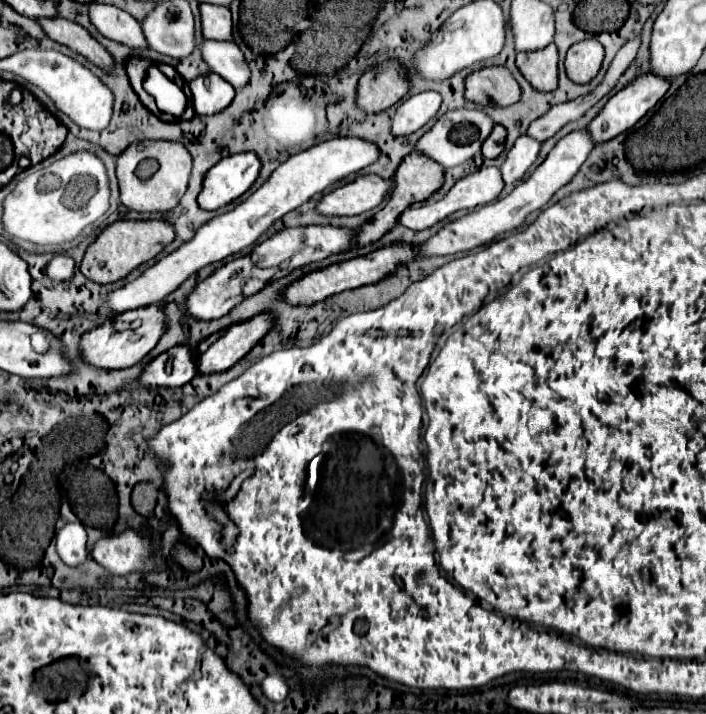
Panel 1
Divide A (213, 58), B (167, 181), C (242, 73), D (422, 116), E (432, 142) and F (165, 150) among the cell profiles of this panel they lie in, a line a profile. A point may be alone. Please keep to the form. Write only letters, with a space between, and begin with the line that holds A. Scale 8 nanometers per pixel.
A C
B F
D
E

